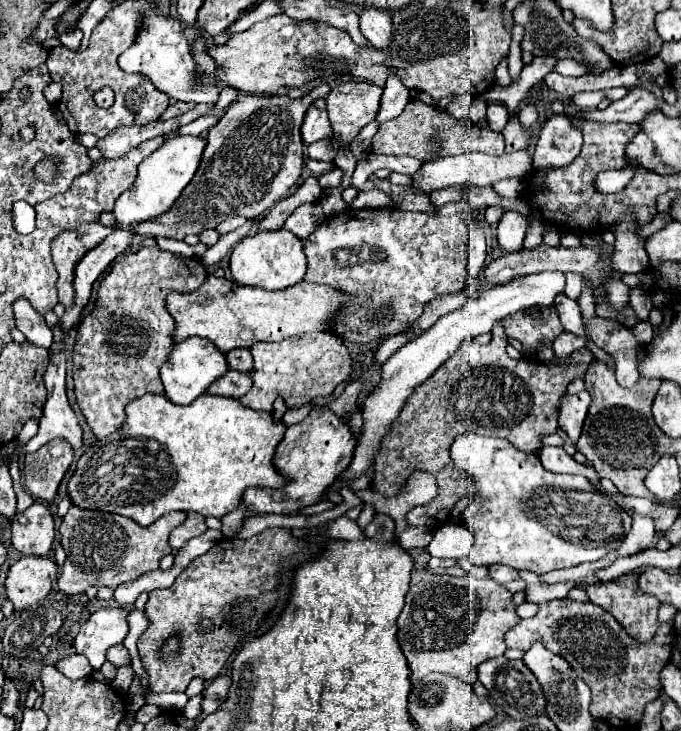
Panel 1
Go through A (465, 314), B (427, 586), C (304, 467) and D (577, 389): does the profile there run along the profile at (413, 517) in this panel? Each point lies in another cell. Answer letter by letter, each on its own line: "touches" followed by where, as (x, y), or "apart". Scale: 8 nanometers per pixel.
A: touches (413, 391)
B: apart
C: apart
D: touches (562, 397)

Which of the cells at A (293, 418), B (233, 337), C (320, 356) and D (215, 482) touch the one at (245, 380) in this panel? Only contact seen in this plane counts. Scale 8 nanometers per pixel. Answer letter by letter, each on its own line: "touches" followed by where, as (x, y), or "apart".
A: apart
B: apart
C: touches (249, 388)
D: touches (222, 395)

